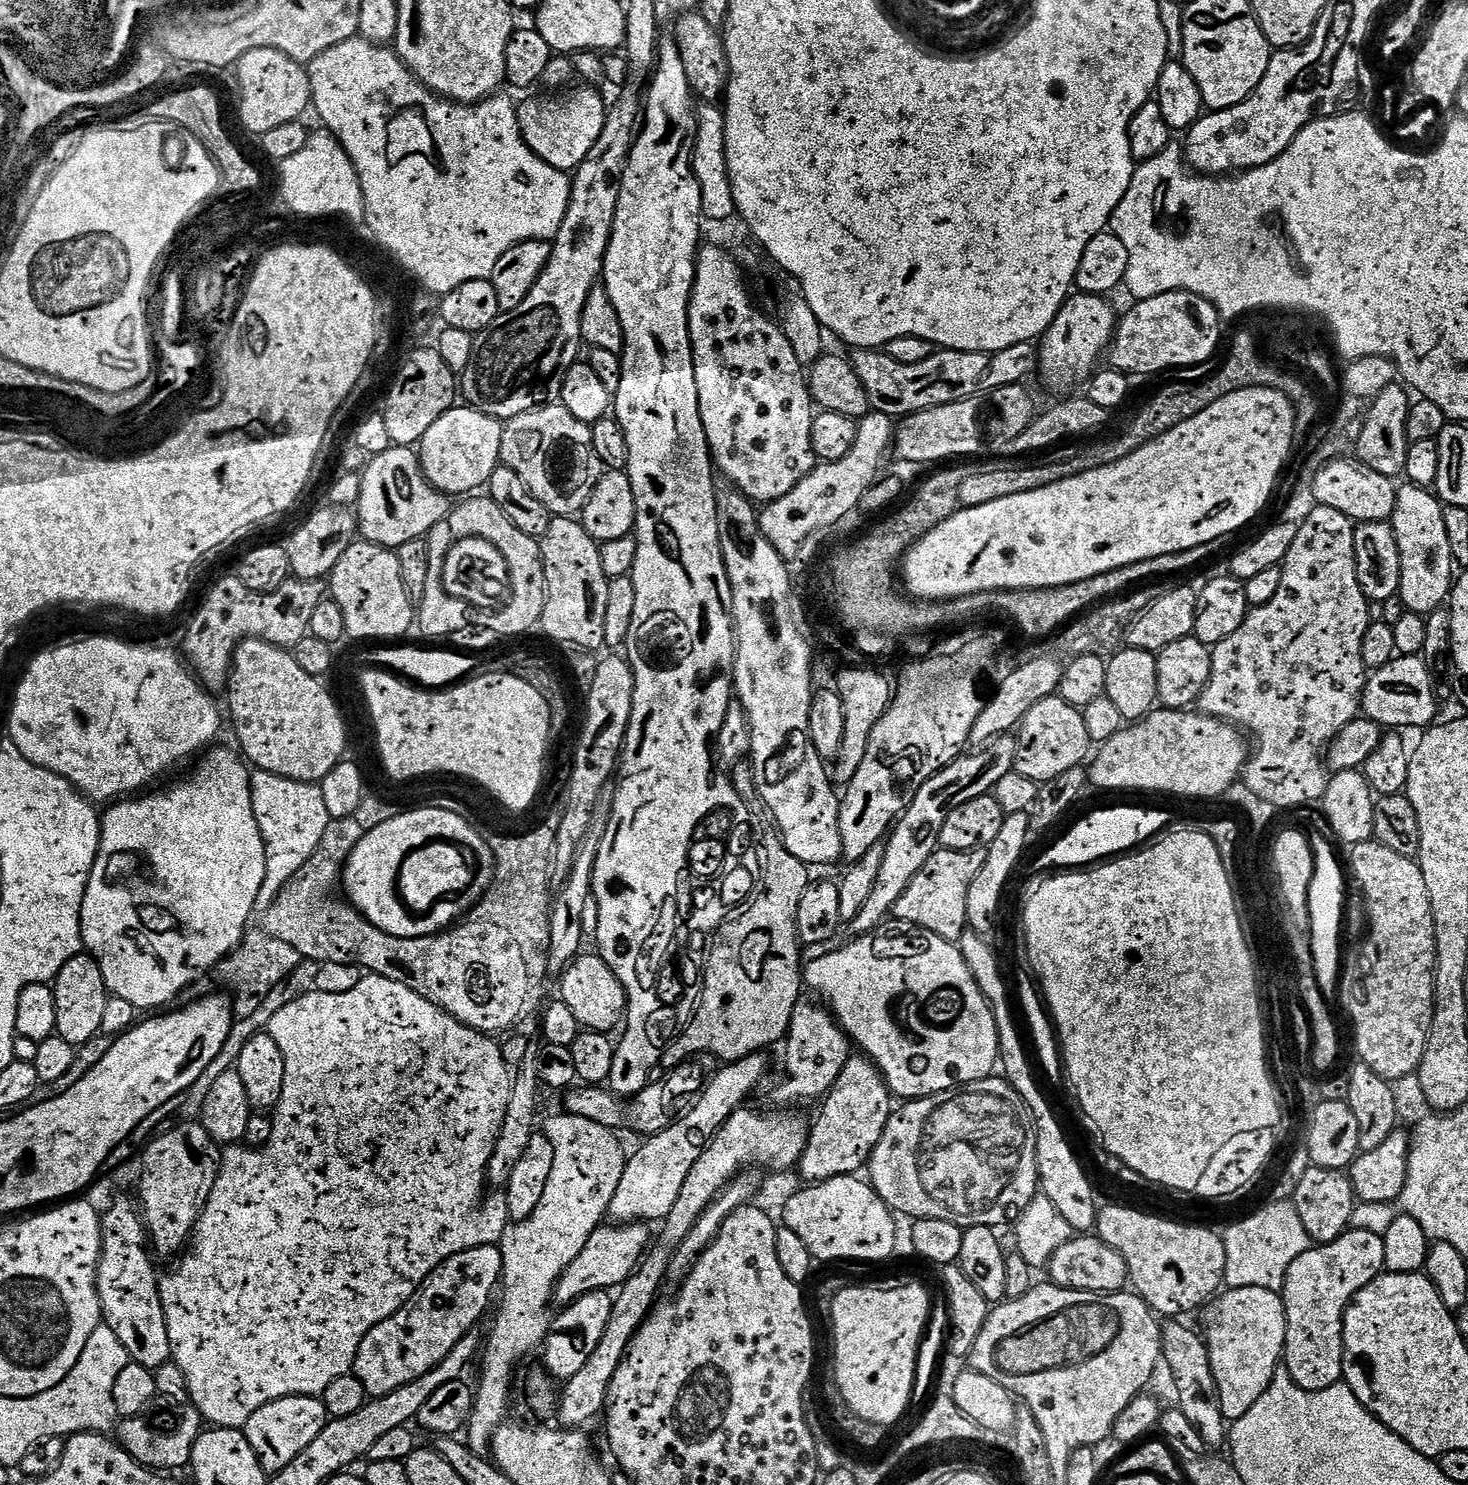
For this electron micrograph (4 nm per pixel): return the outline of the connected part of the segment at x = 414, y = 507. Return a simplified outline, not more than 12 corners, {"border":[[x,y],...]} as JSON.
{"border":[[415,451],[371,457],[354,513],[389,550],[436,504]]}

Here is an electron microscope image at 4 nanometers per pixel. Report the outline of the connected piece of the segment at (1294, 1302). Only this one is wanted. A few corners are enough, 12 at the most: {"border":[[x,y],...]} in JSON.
{"border":[[1353,1227],[1284,1275],[1283,1367],[1302,1390],[1343,1377],[1352,1299],[1385,1271]]}

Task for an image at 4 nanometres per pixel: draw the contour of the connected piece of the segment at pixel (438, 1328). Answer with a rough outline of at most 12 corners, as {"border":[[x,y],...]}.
{"border":[[499,1247],[443,1260],[364,1336],[359,1387],[382,1397],[477,1327]]}

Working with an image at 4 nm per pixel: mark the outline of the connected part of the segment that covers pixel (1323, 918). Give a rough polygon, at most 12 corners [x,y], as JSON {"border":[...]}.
{"border":[[1331,843],[1308,891],[1312,961],[1325,997],[1342,975],[1344,876]]}

